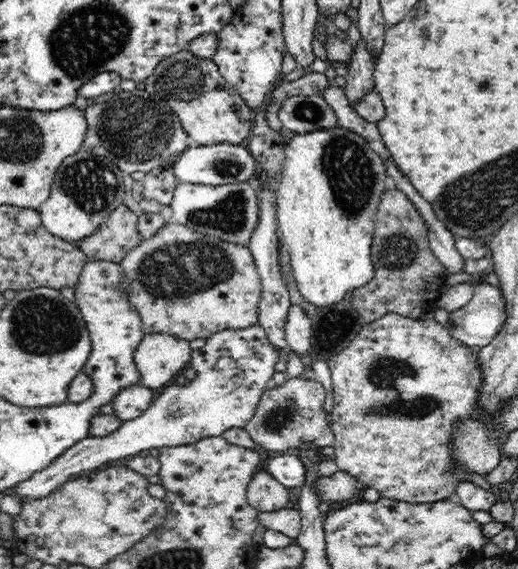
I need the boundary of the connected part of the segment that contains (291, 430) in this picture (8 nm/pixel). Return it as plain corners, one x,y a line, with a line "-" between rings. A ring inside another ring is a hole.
287,377
281,385
271,385
265,390
256,413
248,419
244,428
260,450
268,450
271,454
297,453
302,443
310,445
312,451
332,447
334,434
327,424
324,398
324,387
317,380

